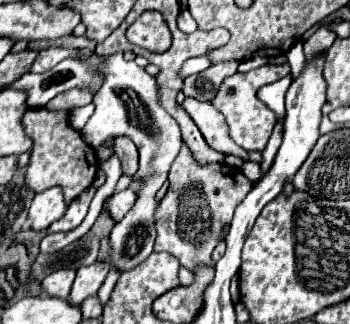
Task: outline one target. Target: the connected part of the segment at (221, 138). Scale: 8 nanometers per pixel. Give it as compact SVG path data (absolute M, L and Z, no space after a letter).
M186 97L182 107L192 117L192 121L198 125L198 129L204 135L204 139L208 141L208 145L212 145L216 151L222 151L224 155L238 155L244 161L248 159L248 153L230 139L228 125L226 125L222 113L216 111L210 103Z

